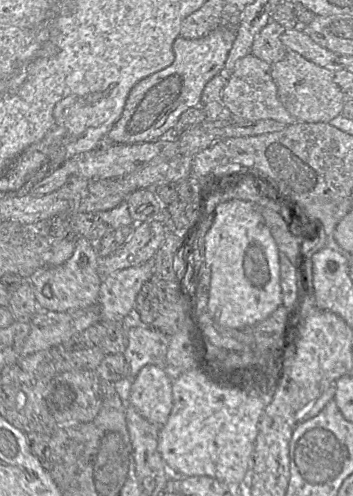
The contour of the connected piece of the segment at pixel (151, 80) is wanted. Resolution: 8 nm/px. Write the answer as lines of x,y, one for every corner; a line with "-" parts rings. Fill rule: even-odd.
230,26
216,28
198,39
178,36
173,43
173,63
141,79
132,87
123,112
108,132
106,141
113,144
136,144
168,136
183,112
200,106
205,85
223,69
236,37
237,28

